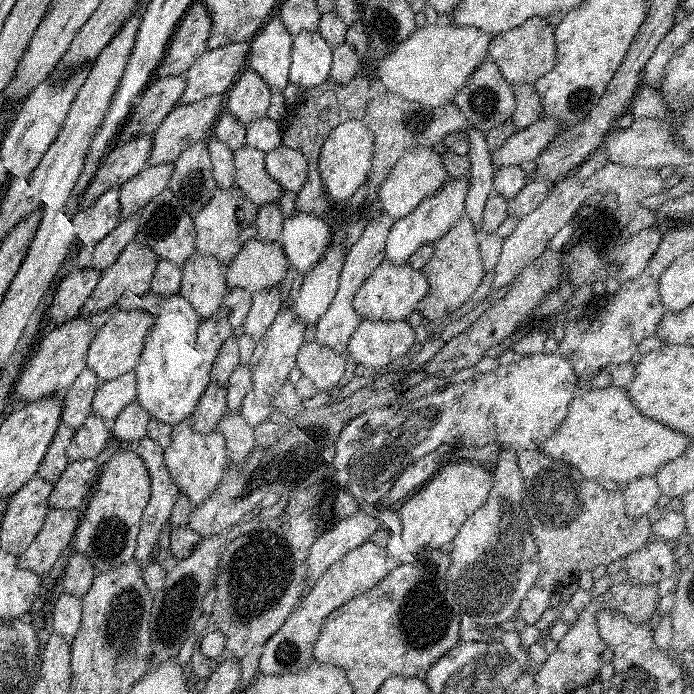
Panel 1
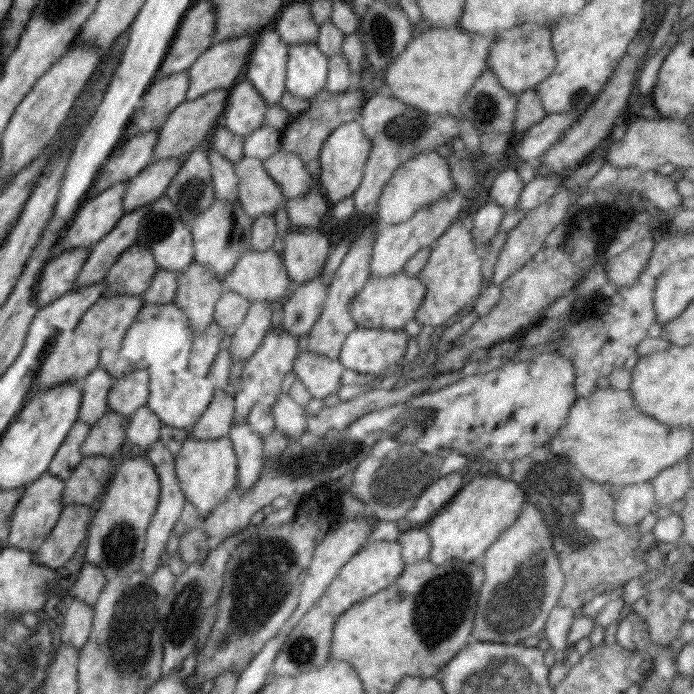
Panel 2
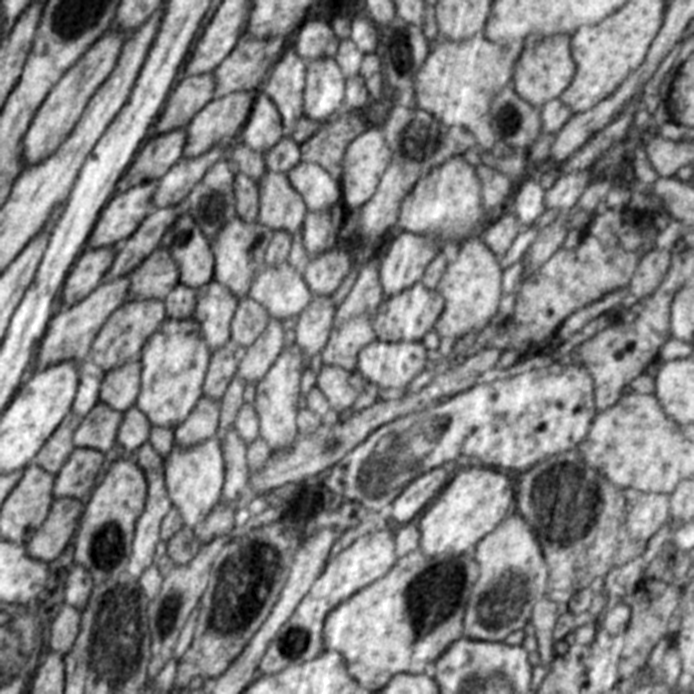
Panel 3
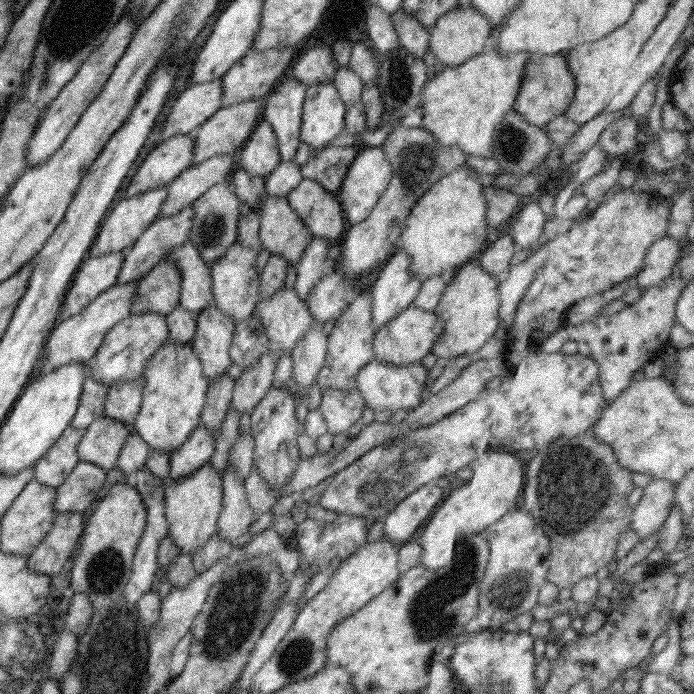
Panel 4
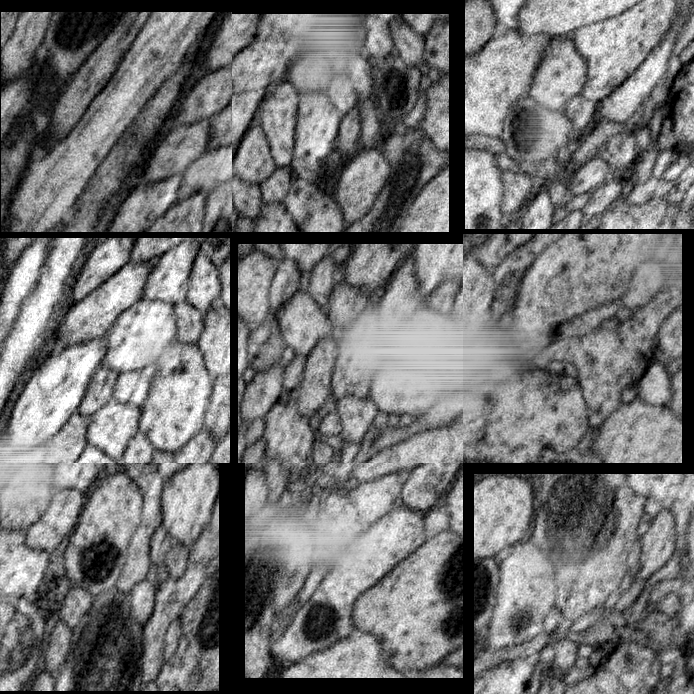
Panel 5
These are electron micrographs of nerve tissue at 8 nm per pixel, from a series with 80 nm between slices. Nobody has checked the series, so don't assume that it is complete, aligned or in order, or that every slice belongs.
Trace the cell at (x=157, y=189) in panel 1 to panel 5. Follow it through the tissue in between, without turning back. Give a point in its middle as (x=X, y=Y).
(x=215, y=167)

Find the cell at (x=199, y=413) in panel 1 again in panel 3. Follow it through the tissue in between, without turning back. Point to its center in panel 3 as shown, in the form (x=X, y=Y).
(x=202, y=425)

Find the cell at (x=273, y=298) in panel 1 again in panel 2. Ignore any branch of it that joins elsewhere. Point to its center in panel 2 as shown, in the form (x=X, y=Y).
(x=249, y=338)

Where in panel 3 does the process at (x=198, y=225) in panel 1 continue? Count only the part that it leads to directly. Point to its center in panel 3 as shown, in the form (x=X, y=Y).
(x=239, y=250)

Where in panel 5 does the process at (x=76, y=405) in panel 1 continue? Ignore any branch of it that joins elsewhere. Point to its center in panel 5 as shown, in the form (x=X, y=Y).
(x=100, y=393)

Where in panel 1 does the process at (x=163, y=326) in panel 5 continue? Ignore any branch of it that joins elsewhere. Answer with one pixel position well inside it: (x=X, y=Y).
(x=118, y=346)

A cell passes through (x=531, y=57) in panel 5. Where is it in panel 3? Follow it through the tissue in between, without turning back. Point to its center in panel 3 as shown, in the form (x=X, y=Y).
(x=459, y=81)

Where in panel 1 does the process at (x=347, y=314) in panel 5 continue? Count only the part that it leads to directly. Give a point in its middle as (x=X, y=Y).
(x=305, y=238)

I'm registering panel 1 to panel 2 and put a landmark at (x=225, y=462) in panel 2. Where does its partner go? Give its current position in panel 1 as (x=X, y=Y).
(x=219, y=464)

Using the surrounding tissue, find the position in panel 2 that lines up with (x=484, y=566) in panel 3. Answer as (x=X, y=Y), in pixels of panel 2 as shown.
(x=499, y=572)

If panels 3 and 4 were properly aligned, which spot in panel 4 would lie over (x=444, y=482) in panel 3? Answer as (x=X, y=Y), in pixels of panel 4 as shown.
(x=439, y=498)

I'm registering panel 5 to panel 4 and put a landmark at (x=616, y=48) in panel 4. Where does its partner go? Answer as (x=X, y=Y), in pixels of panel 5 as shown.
(x=623, y=29)

